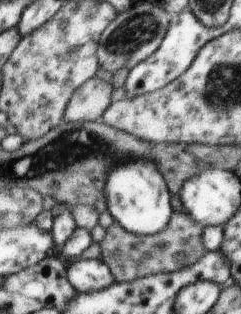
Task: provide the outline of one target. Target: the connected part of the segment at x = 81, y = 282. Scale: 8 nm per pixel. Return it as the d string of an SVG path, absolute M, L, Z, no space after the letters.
M76 258L68 262L67 275L76 292L101 291L116 282L111 269L101 259Z

